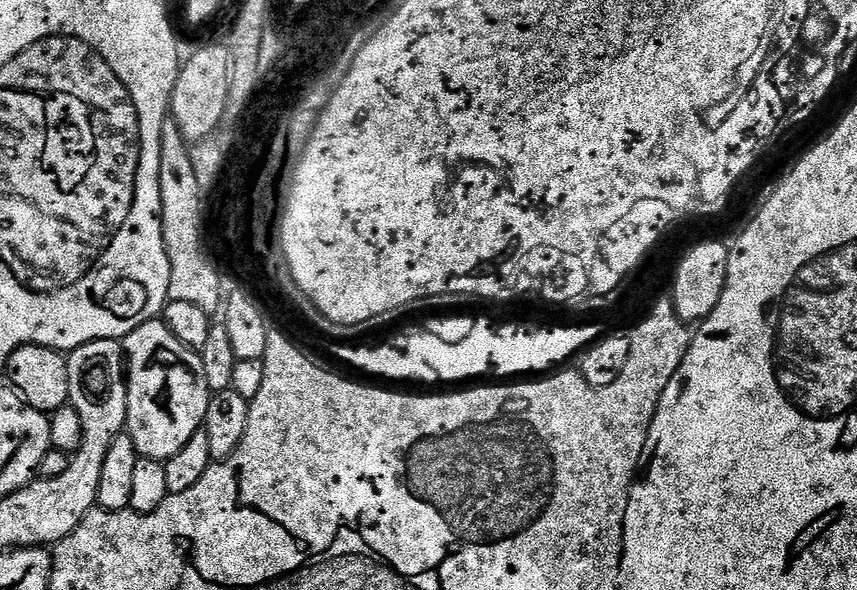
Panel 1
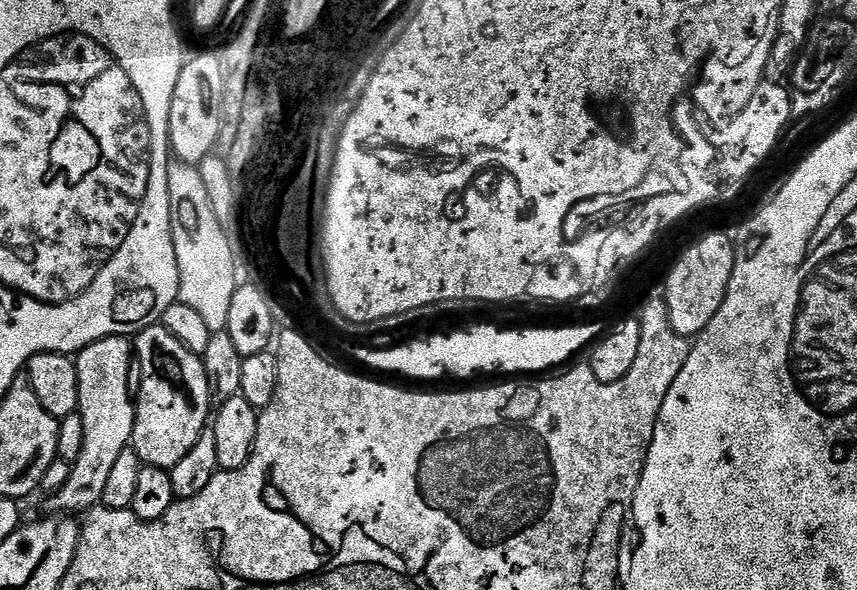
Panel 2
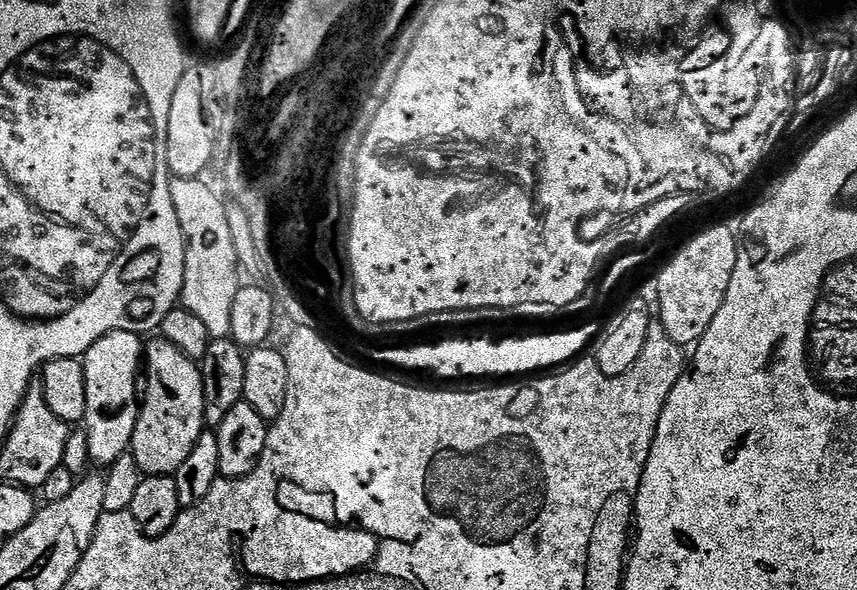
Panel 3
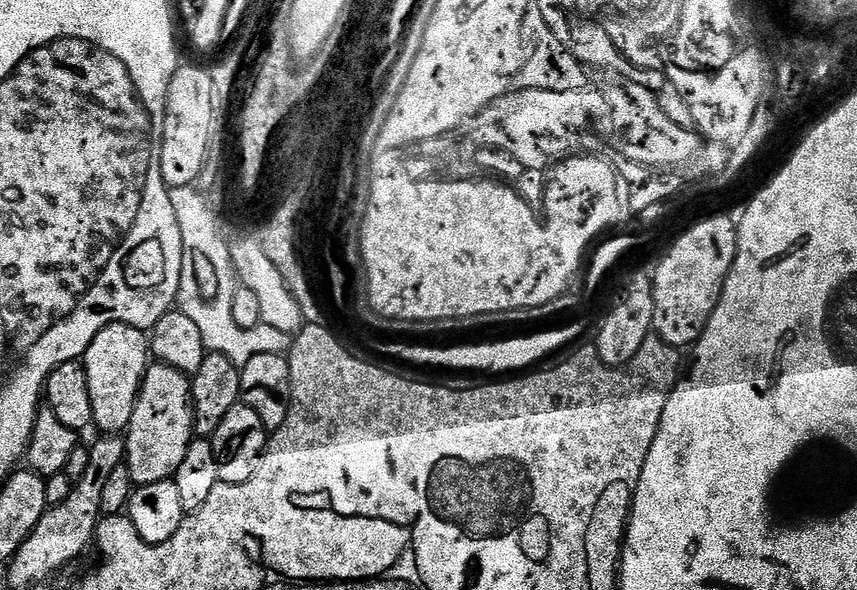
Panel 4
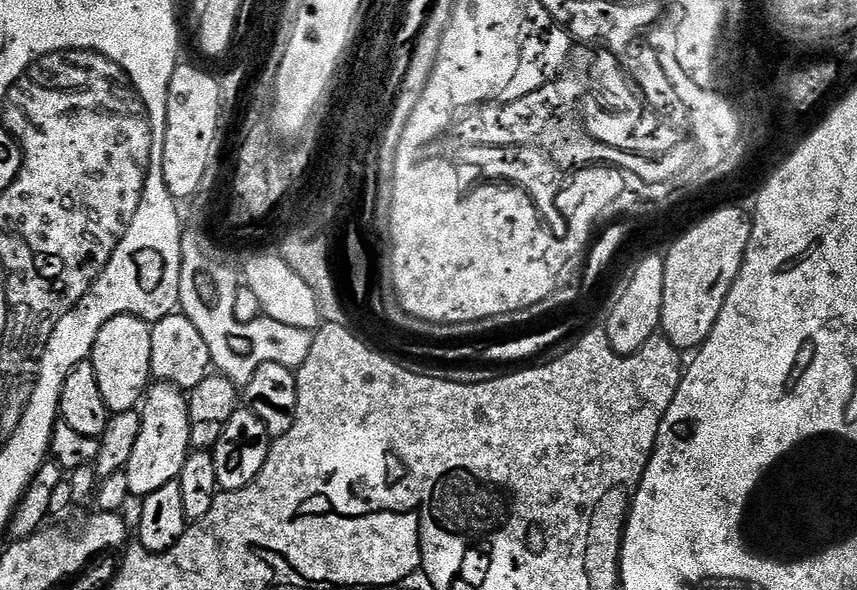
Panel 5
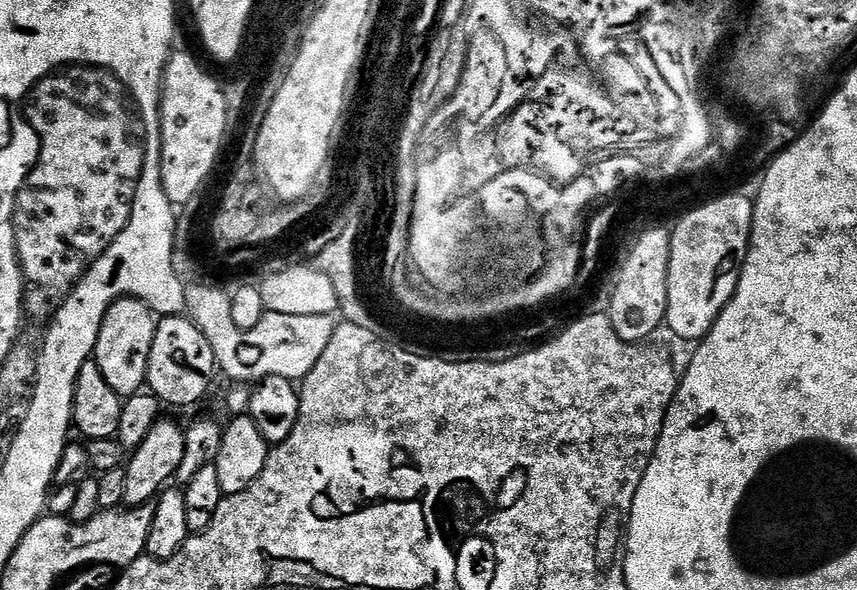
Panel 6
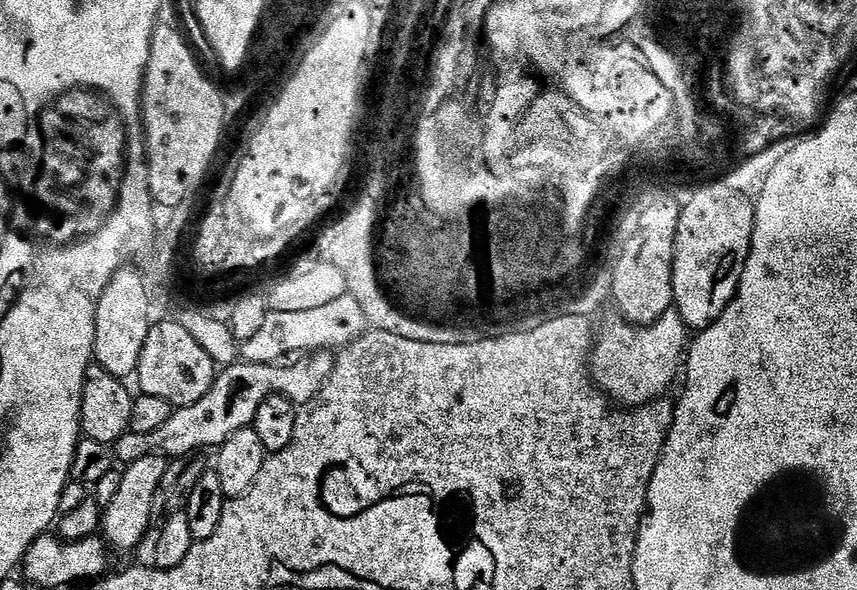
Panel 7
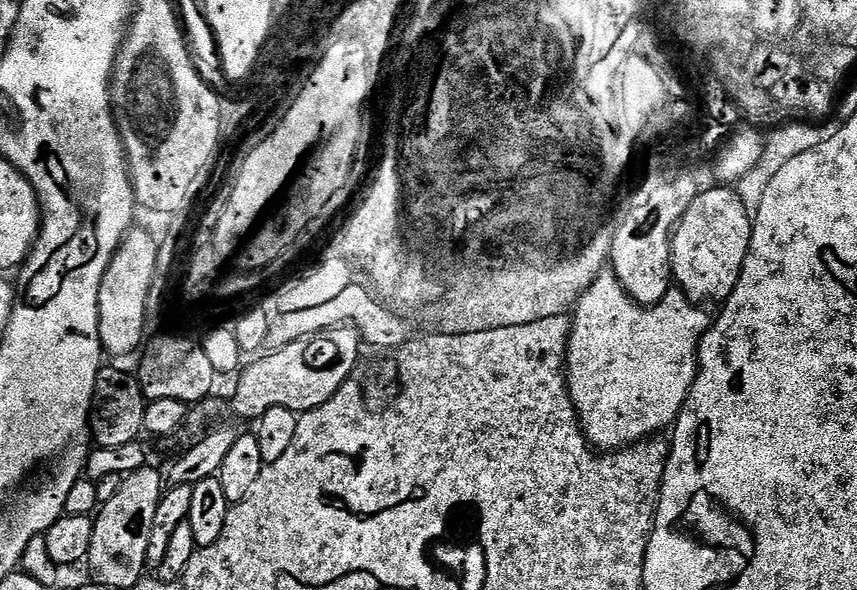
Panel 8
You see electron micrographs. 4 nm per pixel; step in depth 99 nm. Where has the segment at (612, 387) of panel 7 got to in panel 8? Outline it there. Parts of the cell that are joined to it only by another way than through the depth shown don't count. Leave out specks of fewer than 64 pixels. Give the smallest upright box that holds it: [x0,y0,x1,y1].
[566,270,710,450]

